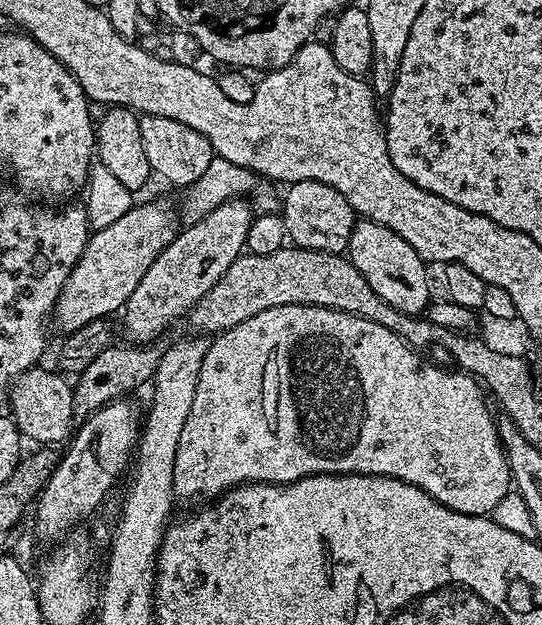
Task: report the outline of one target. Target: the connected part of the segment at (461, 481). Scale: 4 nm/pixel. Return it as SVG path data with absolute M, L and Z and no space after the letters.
M315 304L272 306L272 310L260 310L260 314L252 314L252 318L248 318L248 322L240 322L240 326L232 326L226 332L217 333L209 341L204 354L204 366L200 366L200 382L196 382L192 411L188 413L184 430L180 433L180 442L176 445L175 497L179 501L191 500L194 506L198 506L203 501L217 500L222 493L239 484L291 484L305 476L319 476L327 472L337 476L391 476L405 484L422 488L436 502L460 514L490 516L497 503L512 488L510 467L506 461L506 451L502 449L502 440L498 436L495 413L490 413L482 397L483 385L473 375L462 370L445 372L422 360L422 356L421 351L405 344L396 334L392 334L392 330L388 330L388 326L380 326L380 322L368 322L368 318L353 316L335 308L321 308Z

